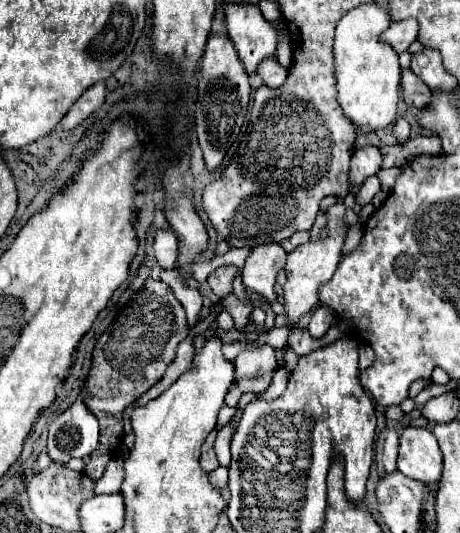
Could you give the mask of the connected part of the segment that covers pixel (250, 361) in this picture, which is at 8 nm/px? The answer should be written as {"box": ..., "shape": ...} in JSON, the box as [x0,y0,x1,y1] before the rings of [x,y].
{"box":[235,344,277,378],"shape":[[[261,344],[257,348],[247,348],[235,358],[235,374],[239,378],[243,376],[259,376],[269,370],[275,370],[277,366],[277,350],[269,344]]]}

